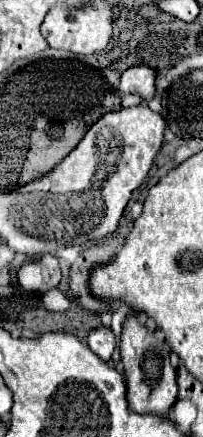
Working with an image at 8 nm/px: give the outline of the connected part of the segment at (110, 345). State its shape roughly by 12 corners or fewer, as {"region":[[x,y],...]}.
{"region":[[111,327],[91,331],[91,351],[109,361],[117,347]]}

